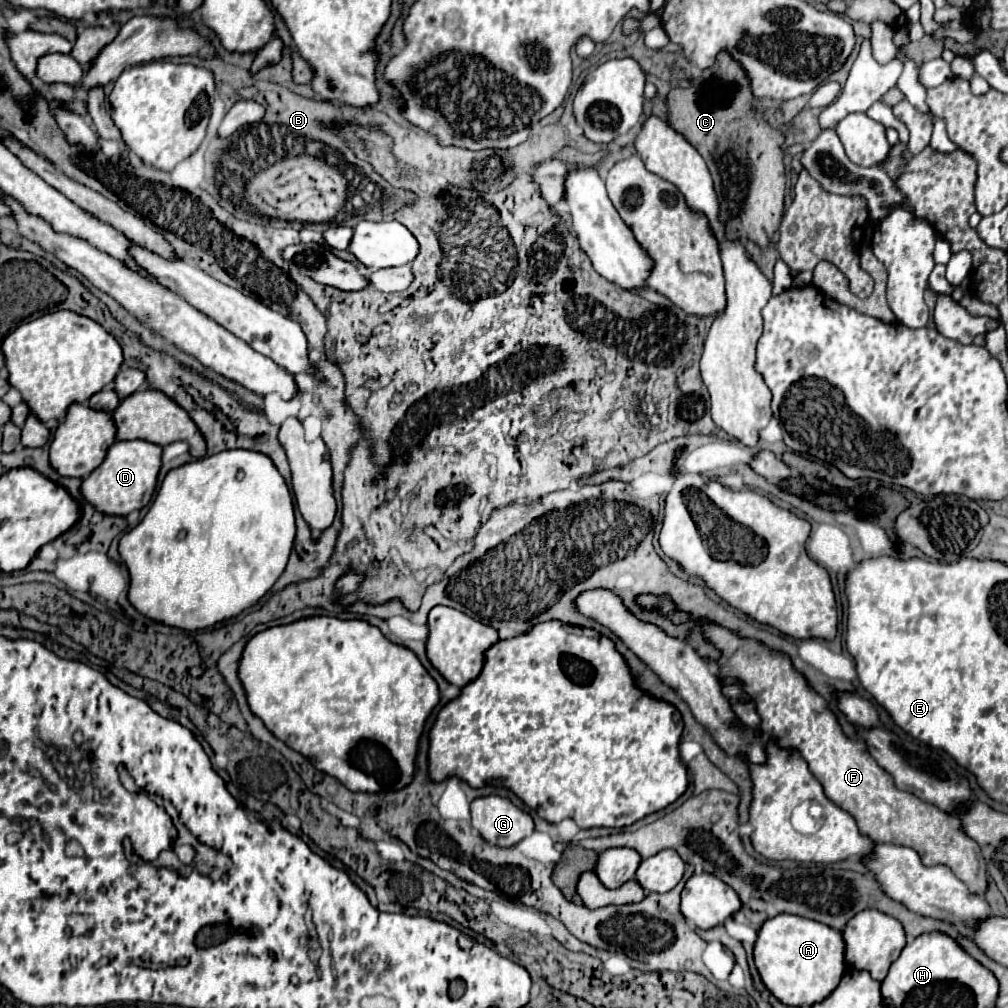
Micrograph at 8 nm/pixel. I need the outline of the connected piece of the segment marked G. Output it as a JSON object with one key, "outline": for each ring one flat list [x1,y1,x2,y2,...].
{"outline":[[485,796,471,802,473,828,493,846,511,848,533,830,533,818,501,796]]}

